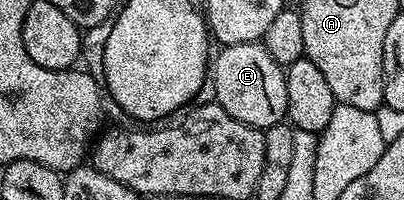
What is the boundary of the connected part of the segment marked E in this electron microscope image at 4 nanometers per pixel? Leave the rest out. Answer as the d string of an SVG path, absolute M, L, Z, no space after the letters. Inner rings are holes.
M250 41L240 45L224 45L220 53L213 57L209 77L216 85L215 101L233 119L260 131L276 125L287 115L287 96L285 95L284 66L275 62L273 55L265 51L262 43Z

